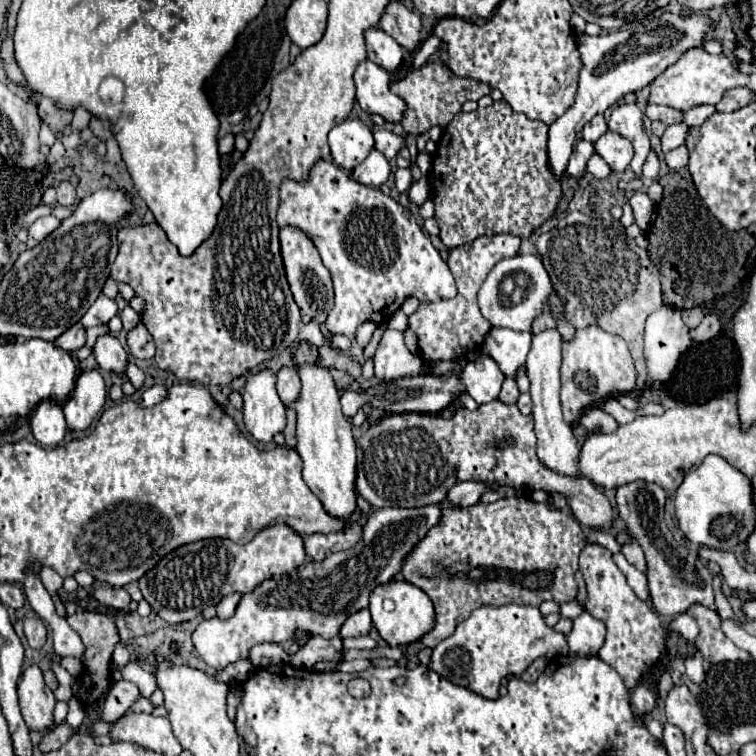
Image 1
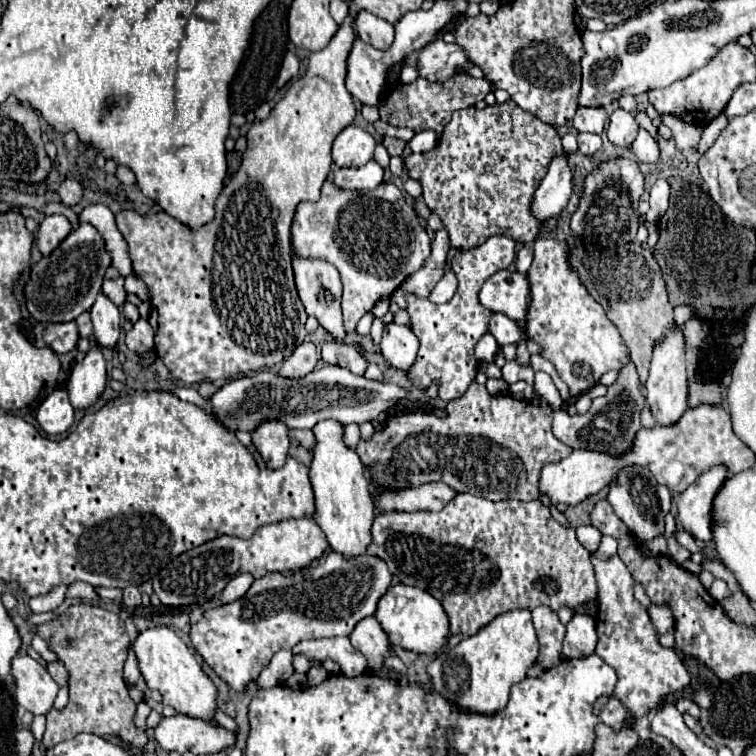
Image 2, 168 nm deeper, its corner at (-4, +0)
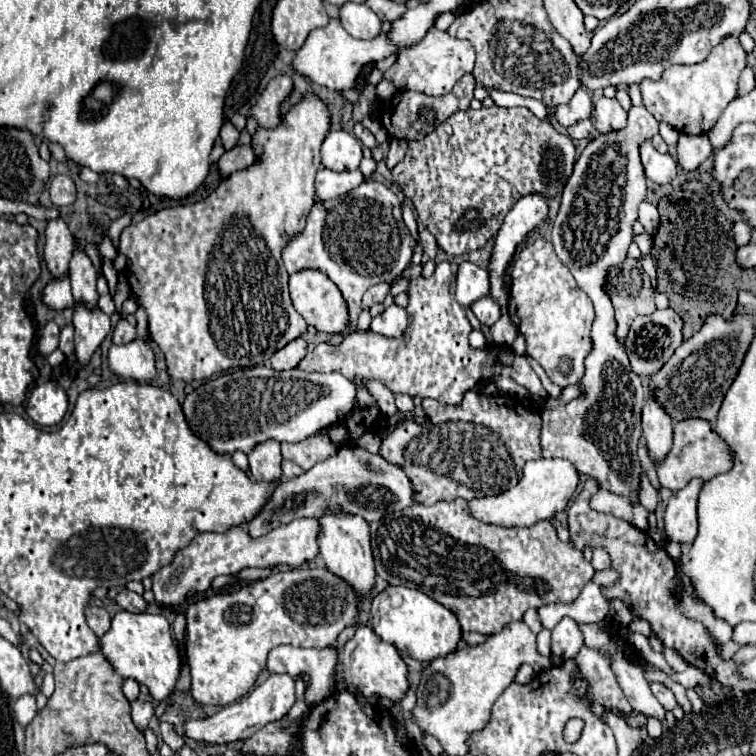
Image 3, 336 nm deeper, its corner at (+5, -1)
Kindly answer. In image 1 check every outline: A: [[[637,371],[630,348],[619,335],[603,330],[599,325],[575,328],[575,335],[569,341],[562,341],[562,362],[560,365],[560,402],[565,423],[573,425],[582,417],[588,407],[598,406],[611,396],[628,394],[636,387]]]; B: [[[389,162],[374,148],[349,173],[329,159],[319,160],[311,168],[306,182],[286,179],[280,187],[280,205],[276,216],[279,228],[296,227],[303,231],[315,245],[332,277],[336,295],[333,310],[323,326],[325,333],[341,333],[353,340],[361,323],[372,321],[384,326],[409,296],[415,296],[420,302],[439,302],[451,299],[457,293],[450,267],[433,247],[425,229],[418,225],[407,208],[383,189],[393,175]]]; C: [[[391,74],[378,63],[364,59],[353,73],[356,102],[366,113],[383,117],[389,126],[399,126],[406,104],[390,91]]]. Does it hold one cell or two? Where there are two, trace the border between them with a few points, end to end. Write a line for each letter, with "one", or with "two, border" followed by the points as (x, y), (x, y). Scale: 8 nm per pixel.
A: one
B: two, border (349, 173), (360, 184), (382, 188)
C: one

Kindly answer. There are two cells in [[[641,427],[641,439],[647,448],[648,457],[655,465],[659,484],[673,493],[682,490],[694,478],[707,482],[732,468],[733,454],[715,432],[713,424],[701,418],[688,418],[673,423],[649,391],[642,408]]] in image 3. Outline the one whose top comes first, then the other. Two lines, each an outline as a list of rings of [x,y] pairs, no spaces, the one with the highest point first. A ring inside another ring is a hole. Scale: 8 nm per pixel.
[[[647,393],[641,413],[642,436],[653,465],[662,463],[673,446],[673,420],[658,404],[653,393]]]
[[[688,418],[673,423],[672,449],[666,459],[655,465],[655,468],[660,486],[674,493],[682,490],[694,478],[707,482],[718,474],[726,473],[732,465],[733,454],[715,432],[714,425],[701,418]]]

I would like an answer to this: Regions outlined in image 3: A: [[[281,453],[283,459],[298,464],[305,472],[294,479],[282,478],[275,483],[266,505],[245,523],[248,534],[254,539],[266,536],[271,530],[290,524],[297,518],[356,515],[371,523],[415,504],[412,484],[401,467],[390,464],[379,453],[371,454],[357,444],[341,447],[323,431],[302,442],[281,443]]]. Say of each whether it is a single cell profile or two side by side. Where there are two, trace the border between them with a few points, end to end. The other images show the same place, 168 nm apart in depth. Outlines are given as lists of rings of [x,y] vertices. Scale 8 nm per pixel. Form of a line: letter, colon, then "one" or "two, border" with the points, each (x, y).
A: two, border (340, 446), (334, 453), (317, 461), (305, 471)

